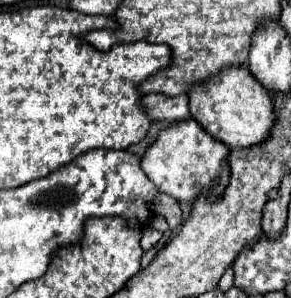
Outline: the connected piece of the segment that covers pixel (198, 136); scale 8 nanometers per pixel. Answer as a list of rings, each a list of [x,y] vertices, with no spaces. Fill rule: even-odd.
[[[190,118],[182,120],[182,124],[172,124],[160,130],[158,138],[146,148],[140,166],[160,192],[170,194],[178,202],[194,202],[200,190],[208,188],[208,182],[214,184],[216,194],[226,188],[230,176],[230,170],[226,170],[228,152],[230,148],[226,148],[226,144],[214,140],[194,118]]]

